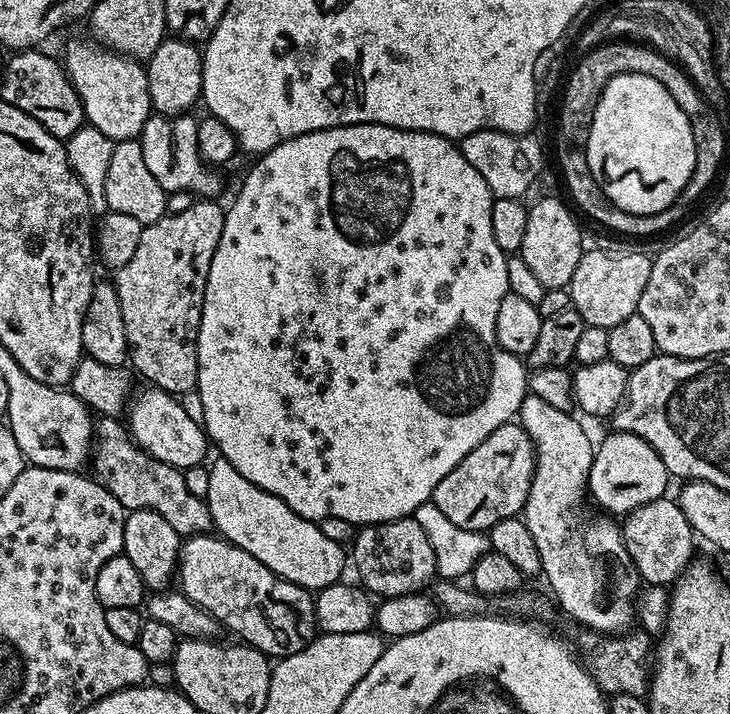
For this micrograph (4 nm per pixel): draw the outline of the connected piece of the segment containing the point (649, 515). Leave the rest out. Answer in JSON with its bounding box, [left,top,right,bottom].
[622,499,694,586]

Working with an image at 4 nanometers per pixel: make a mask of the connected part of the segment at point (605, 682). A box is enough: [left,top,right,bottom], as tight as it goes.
[576,630,654,697]

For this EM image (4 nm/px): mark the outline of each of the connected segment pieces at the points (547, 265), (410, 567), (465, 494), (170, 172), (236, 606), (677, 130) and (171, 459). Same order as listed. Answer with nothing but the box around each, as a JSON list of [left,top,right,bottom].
[[518,196,586,290],[350,518,438,598],[431,422,536,533],[139,114,224,198],[178,534,318,658],[586,73,698,216],[126,386,210,470]]

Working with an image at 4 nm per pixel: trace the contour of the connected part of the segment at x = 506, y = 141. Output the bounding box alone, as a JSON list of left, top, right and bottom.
[459,132,544,200]

